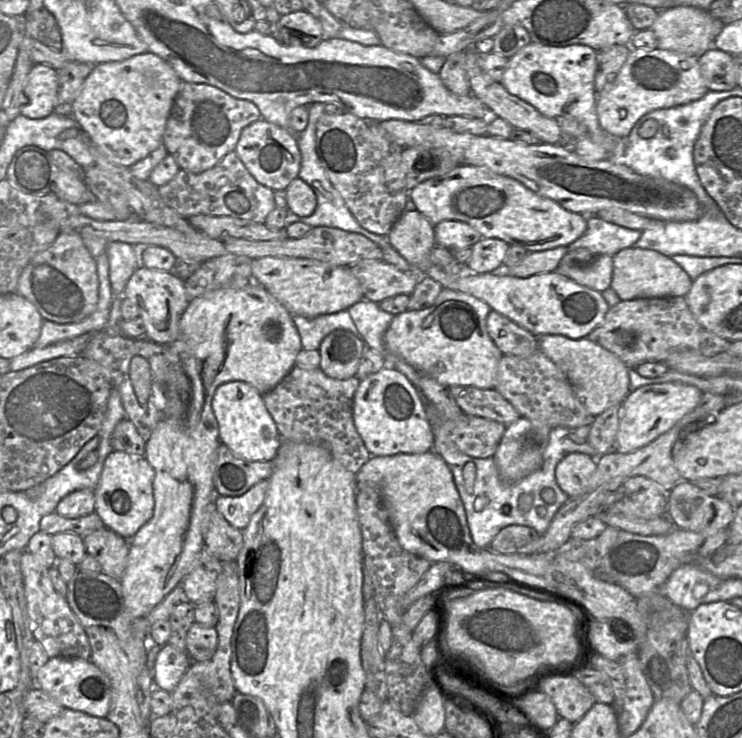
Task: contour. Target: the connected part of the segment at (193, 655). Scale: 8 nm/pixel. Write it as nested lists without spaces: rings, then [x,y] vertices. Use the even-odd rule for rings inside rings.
[[[194,622],[186,635],[186,649],[192,661],[210,660],[215,653],[217,644],[216,627],[205,627]]]

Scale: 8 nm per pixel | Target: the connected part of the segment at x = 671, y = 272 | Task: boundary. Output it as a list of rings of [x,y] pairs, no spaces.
[[[632,246],[620,250],[613,256],[613,275],[610,287],[621,300],[685,297],[691,288],[692,281],[671,257],[655,250]]]

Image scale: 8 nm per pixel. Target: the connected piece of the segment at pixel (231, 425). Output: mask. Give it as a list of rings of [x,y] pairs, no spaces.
[[[244,381],[225,382],[213,395],[212,410],[220,441],[234,454],[248,461],[273,461],[282,438],[257,389]]]

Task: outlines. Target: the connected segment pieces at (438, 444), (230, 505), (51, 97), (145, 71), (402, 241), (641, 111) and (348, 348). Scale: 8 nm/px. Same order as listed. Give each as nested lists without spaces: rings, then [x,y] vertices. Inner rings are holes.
[[[588,424],[579,428],[562,426],[552,428],[540,468],[515,482],[507,482],[501,479],[492,457],[474,458],[455,448],[449,448],[444,442],[434,439],[432,451],[446,462],[452,472],[454,483],[465,509],[472,540],[477,547],[488,549],[499,531],[510,525],[531,527],[539,535],[546,532],[558,509],[569,499],[569,496],[561,490],[556,482],[556,465],[564,456],[572,452],[584,453],[593,458],[598,457],[588,441],[590,427],[590,424]],[[544,488],[550,488],[554,491],[554,502],[546,503],[542,499],[541,492]],[[539,506],[546,506],[544,517],[541,517],[537,512]]]
[[[264,479],[241,496],[218,495],[214,501],[215,507],[233,527],[243,530],[263,504],[268,485],[268,479]]]
[[[34,64],[28,75],[21,114],[40,119],[54,112],[57,104],[58,72],[47,64]]]
[[[150,51],[122,61],[100,63],[93,66],[78,92],[72,116],[111,162],[131,167],[163,143],[166,124],[182,83],[172,66]]]
[[[405,210],[387,234],[389,243],[411,265],[427,272],[433,265],[430,254],[435,244],[434,226],[419,211]]]
[[[660,48],[630,49],[616,79],[597,94],[598,120],[606,132],[626,139],[638,120],[650,111],[688,104],[708,91],[697,57]]]
[[[335,330],[319,346],[320,369],[336,380],[354,377],[365,348],[362,338],[346,330]]]

